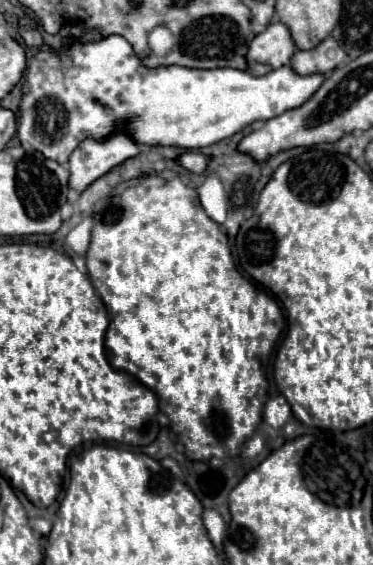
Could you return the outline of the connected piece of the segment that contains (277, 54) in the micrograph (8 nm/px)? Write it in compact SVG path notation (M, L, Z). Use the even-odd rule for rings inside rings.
M278 21L278 23L270 23L266 31L262 31L252 39L252 43L248 45L246 59L278 69L290 63L294 51L296 45L290 37L288 27Z

